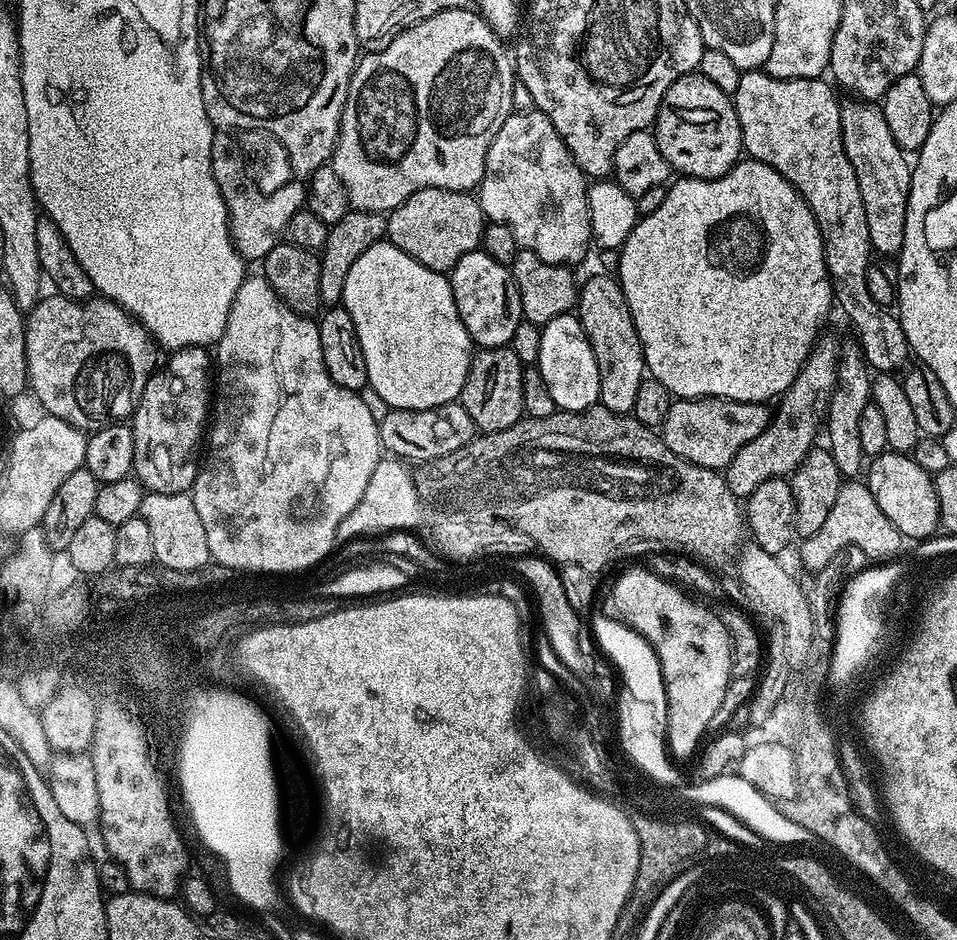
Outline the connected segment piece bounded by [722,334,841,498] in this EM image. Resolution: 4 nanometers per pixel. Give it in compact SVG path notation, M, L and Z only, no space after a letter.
M827 334L821 335L816 341L816 347L806 358L802 370L798 370L798 378L779 397L780 420L773 419L762 430L758 438L746 442L734 454L734 458L723 469L724 481L738 498L748 498L762 482L768 479L791 477L799 464L804 461L806 454L817 443L816 435L821 435L822 425L826 420L828 400L836 390L836 367L840 365L841 341Z

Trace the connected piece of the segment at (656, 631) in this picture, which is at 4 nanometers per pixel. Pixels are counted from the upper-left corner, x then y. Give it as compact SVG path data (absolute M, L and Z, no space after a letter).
M637 566L637 568L630 569L629 572L622 573L621 576L617 578L616 585L612 588L612 604L616 607L616 609L614 609L615 615L623 620L628 627L633 628L638 635L648 639L650 646L656 652L664 680L725 680L726 683L729 683L732 681L732 647L730 646L730 636L724 623L720 621L719 615L717 615L715 611L711 612L706 605L699 604L696 600L699 599L693 598L676 583L673 583L671 580L663 580L658 574L648 572L643 566Z

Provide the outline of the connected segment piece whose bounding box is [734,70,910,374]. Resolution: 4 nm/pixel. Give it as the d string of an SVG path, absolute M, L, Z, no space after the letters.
M766 70L741 71L738 90L734 94L734 103L738 122L742 126L744 152L751 159L778 170L782 178L789 180L800 191L800 197L810 206L818 222L818 230L824 239L824 261L828 271L828 281L832 283L832 299L835 307L841 308L848 315L848 320L856 331L853 332L854 338L860 343L860 349L869 369L880 374L896 374L900 372L899 368L910 360L910 349L899 319L893 313L891 316L885 305L874 302L874 298L870 298L870 289L866 286L874 253L870 242L870 230L866 226L866 206L862 202L862 190L858 190L858 178L854 178L854 166L850 166L842 146L841 101L836 100L835 91L837 92L837 89L824 78L783 80L774 78Z

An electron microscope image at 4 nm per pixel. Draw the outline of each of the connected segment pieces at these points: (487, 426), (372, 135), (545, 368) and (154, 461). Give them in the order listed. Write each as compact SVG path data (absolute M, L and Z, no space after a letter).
M511 347L482 348L473 355L466 382L460 391L458 401L466 414L475 422L481 433L497 432L514 426L524 416L522 406L522 378L525 365L520 364L520 356L511 352Z
M467 7L442 10L398 34L390 46L361 55L350 78L346 106L340 115L340 136L330 161L346 186L352 208L387 214L423 188L455 192L479 189L486 154L502 130L502 122L514 111L512 95L518 81L513 57L504 44L479 11Z
M569 314L554 318L543 324L539 332L540 353L537 354L535 363L546 382L546 390L550 390L550 398L554 398L557 409L562 412L585 412L593 407L600 398L598 362L582 330L579 315Z
M177 348L146 382L136 411L130 417L134 434L135 479L148 492L187 493L196 481L202 460L202 441L214 400L214 360L208 348Z

